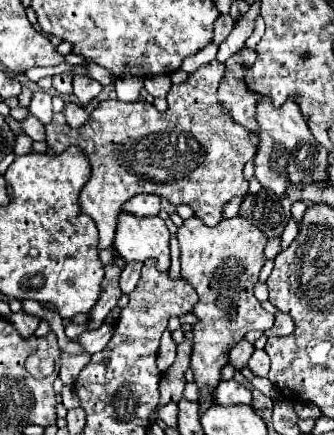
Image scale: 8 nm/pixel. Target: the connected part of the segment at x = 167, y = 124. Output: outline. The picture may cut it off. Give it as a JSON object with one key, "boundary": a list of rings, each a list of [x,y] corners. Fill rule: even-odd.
{"boundary":[[[211,61],[207,65],[201,65],[183,83],[171,85],[171,91],[167,95],[169,109],[165,113],[159,113],[147,101],[123,103],[119,99],[109,99],[101,101],[99,107],[89,115],[89,121],[79,129],[69,127],[63,113],[55,113],[53,121],[45,125],[49,153],[59,153],[61,149],[79,145],[91,161],[91,177],[79,195],[79,205],[81,211],[85,211],[85,215],[89,215],[99,229],[99,249],[113,245],[117,213],[133,195],[153,193],[165,197],[173,205],[187,203],[205,225],[217,225],[223,219],[225,205],[233,197],[247,195],[249,183],[243,177],[243,165],[253,159],[257,143],[253,139],[253,133],[245,131],[245,127],[241,127],[239,123],[233,123],[233,119],[229,119],[229,115],[221,111],[221,103],[217,103],[217,85],[223,77],[223,69],[223,63]]]}

